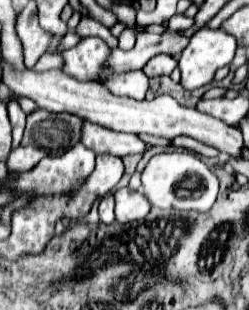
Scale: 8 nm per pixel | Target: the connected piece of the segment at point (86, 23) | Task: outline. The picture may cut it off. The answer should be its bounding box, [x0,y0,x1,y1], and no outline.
[76,17,118,49]

